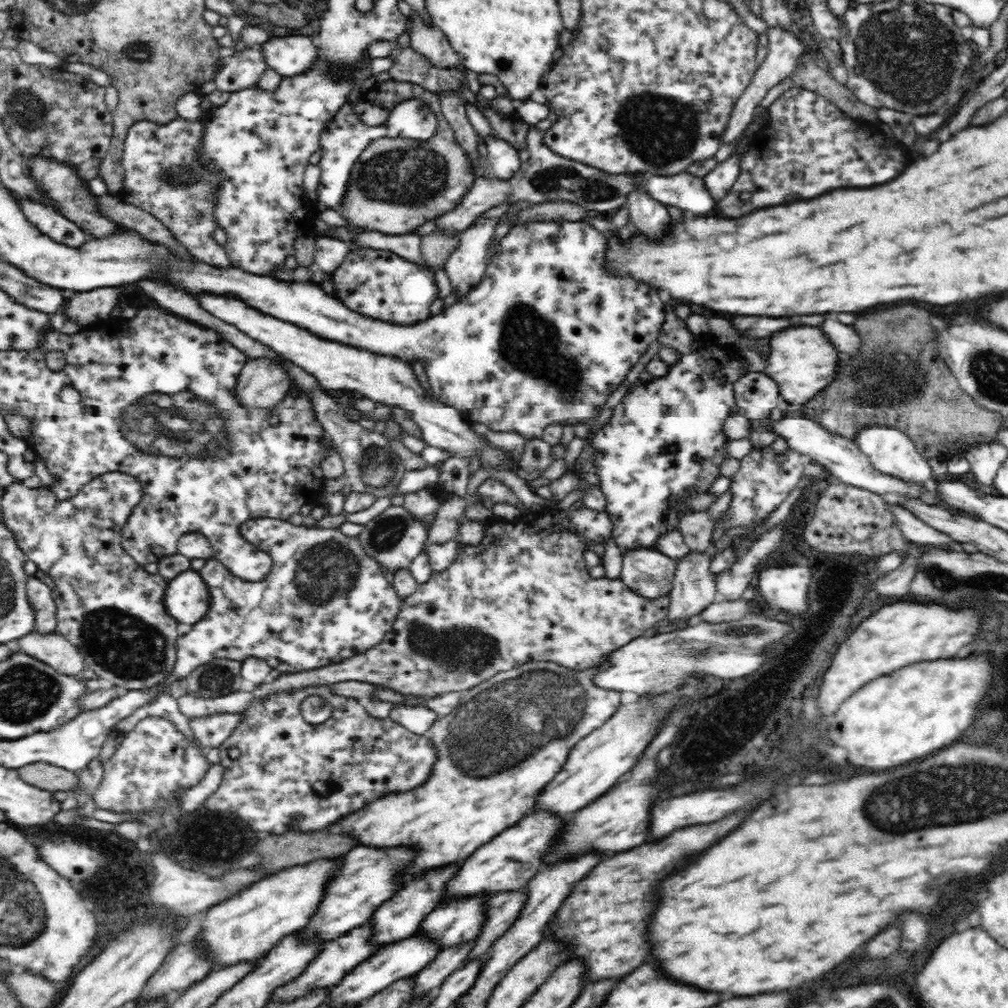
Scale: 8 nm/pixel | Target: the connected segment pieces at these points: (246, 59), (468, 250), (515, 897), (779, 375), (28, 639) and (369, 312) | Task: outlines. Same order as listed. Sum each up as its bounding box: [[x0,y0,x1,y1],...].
[[214,47,268,93],[445,200,512,297],[469,889,527,960],[760,326,840,405],[14,630,86,677],[326,247,438,325]]

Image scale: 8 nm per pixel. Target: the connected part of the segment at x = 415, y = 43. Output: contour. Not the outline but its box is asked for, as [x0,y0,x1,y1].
[408,14,459,68]

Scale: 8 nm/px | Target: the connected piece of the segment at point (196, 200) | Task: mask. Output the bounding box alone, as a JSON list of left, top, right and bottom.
[116,117,231,268]

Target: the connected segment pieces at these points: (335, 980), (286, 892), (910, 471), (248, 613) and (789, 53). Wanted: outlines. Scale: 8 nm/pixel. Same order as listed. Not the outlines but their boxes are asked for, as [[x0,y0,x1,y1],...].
[[271,924,381,1000],[200,858,336,966],[855,425,935,484],[159,518,402,688],[723,27,808,144]]

